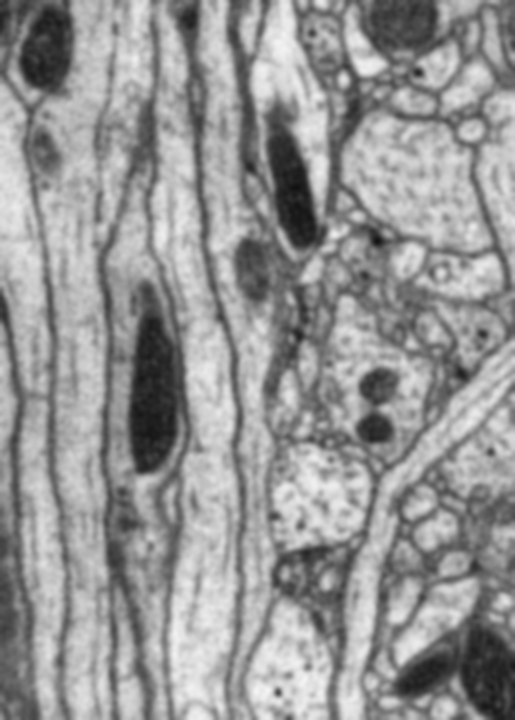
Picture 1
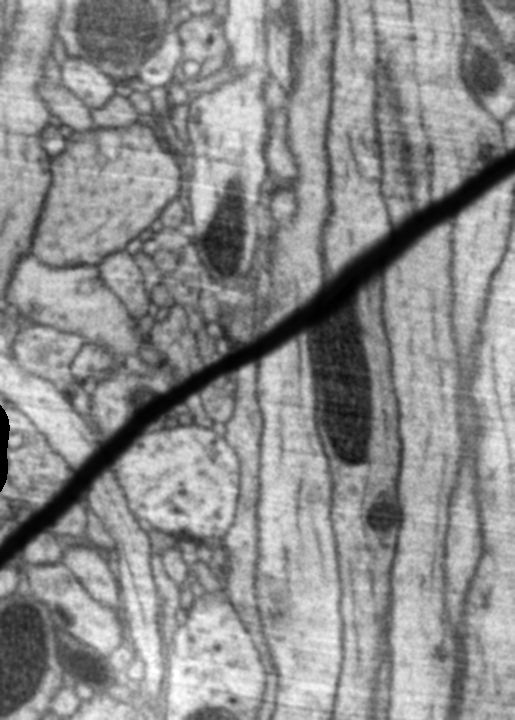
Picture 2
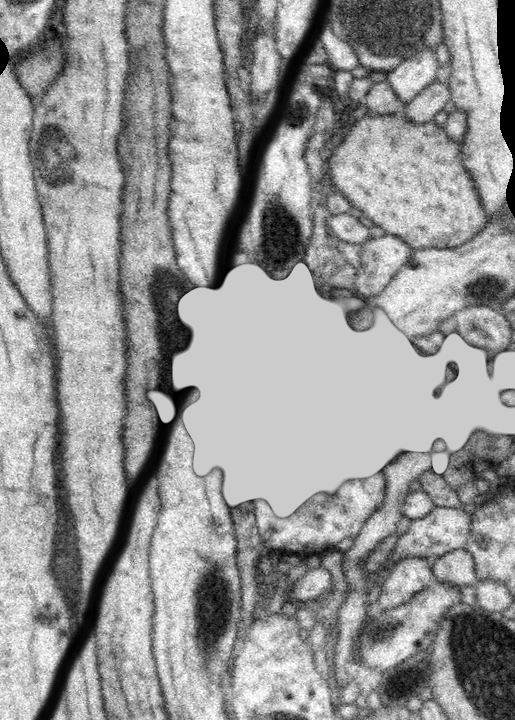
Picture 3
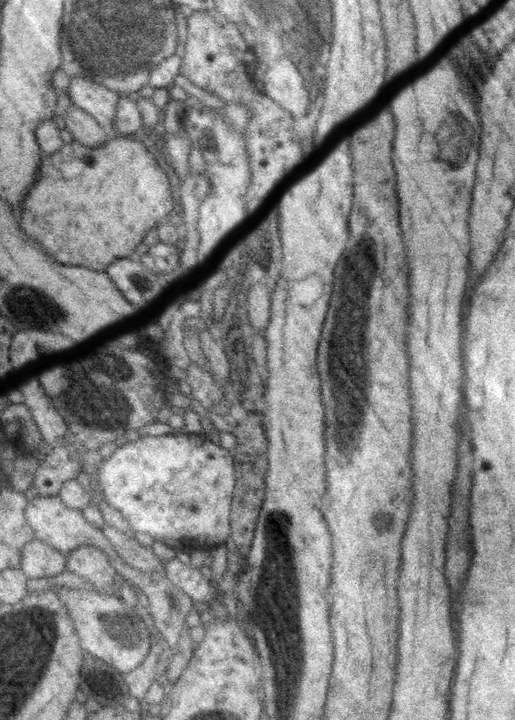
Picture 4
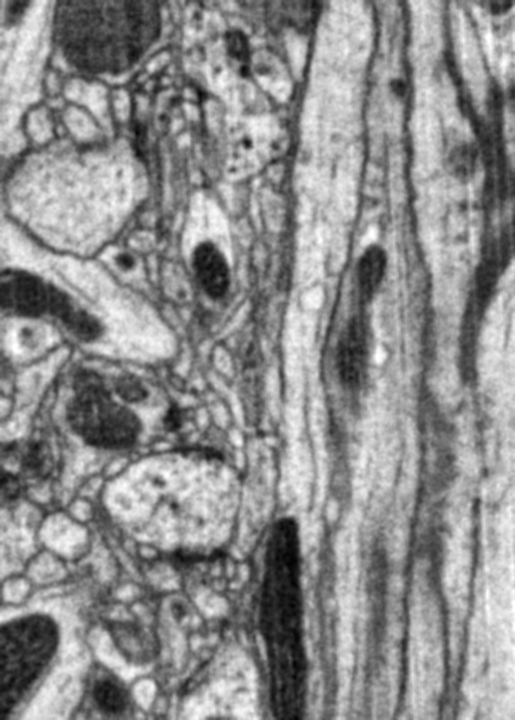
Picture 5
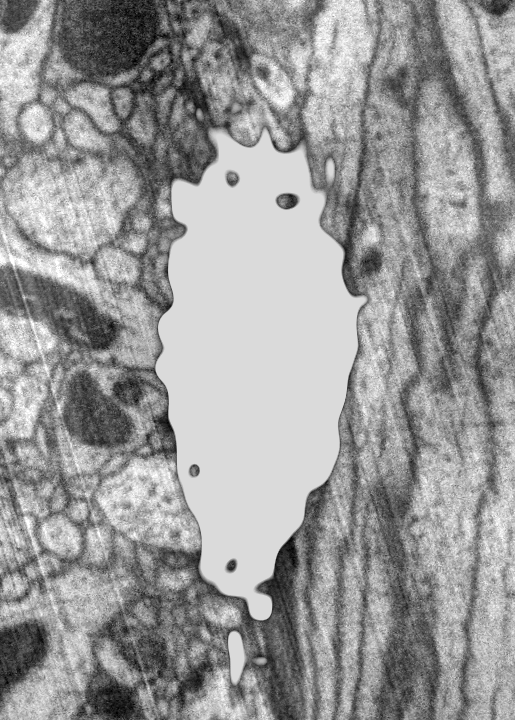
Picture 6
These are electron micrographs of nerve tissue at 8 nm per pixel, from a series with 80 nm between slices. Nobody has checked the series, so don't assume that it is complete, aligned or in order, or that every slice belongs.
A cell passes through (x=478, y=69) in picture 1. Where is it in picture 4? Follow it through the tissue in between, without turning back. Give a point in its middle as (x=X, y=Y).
(x=86, y=132)

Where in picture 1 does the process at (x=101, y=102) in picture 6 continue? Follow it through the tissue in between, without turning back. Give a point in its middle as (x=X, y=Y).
(x=436, y=69)

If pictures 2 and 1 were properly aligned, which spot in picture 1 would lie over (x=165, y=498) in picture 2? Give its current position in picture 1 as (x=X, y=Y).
(x=332, y=519)

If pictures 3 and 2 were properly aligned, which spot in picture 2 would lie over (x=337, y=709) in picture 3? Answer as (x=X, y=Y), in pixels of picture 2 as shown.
(x=157, y=698)

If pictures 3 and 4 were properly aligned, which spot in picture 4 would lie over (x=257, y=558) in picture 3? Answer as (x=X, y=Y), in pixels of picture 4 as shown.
(x=236, y=554)

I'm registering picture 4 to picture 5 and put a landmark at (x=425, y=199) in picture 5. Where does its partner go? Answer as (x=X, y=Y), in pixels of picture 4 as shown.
(x=413, y=183)

